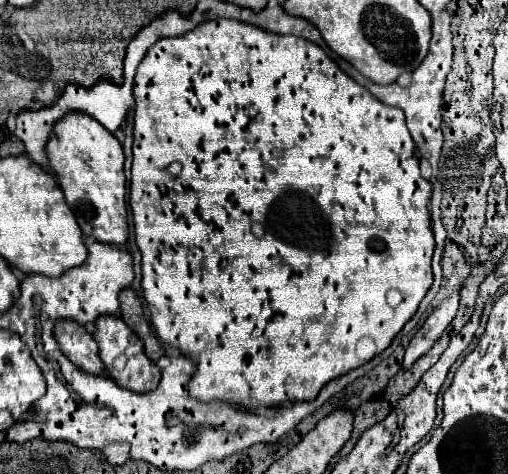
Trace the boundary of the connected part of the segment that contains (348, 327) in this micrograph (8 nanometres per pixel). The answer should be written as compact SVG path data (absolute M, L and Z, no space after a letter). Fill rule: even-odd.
M226 18L206 20L204 24L198 24L192 32L158 40L148 50L148 56L144 56L144 60L138 66L138 72L134 78L134 102L136 102L136 106L134 106L134 148L132 148L134 160L132 160L128 204L130 204L132 220L134 220L134 236L136 236L134 240L142 254L142 290L144 290L144 300L148 304L152 326L154 326L158 338L168 346L184 350L182 354L196 364L196 372L192 374L192 378L188 382L192 398L196 398L200 402L220 400L220 402L232 404L240 410L248 410L248 408L258 410L258 408L278 406L284 402L314 400L324 384L362 366L390 346L394 336L414 316L414 312L418 310L418 304L422 302L422 298L426 296L426 292L430 290L432 280L434 280L432 266L430 266L432 254L434 254L434 234L432 234L432 220L430 220L430 210L428 210L430 196L432 196L432 182L422 178L422 174L420 174L420 160L416 154L416 144L406 128L404 112L400 112L398 108L392 108L388 104L380 104L380 100L376 100L376 96L372 96L364 86L360 86L354 78L350 78L346 72L342 72L340 66L318 44L312 44L310 40L302 40L300 36L276 36L274 32L264 32L264 28L256 28L254 24L240 24L240 20L226 20ZM170 162L182 164L182 176L174 178L168 174L160 174L164 170L164 166Z

